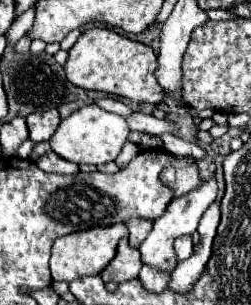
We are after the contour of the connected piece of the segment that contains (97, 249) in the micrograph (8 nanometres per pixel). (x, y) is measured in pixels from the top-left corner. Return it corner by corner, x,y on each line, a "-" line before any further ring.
115,223
111,227
91,227
85,231
69,233
59,237
51,249
51,275
53,281
73,281
85,275
99,275
115,257
117,243
127,235
127,227
123,223

